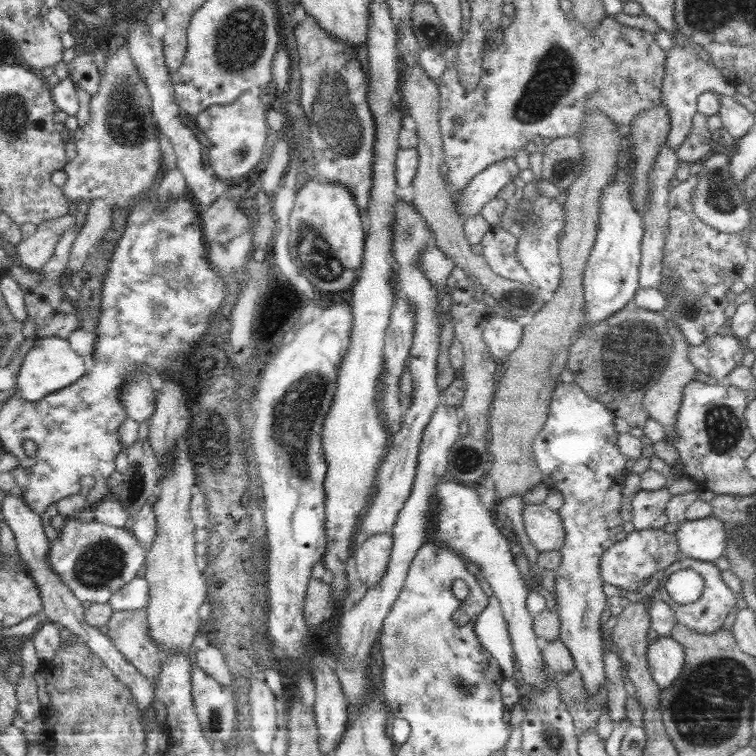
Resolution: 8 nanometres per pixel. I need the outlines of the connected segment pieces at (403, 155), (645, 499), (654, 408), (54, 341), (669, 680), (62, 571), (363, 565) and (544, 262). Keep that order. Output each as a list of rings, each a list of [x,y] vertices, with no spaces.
[[[414,148],[399,149],[396,152],[395,180],[397,191],[396,197],[407,202],[413,201],[413,181],[417,174],[419,155]]]
[[[660,488],[658,490],[638,490],[630,502],[632,508],[628,515],[628,518],[634,524],[636,530],[644,529],[660,529],[664,525],[668,524],[668,518],[666,517],[666,506],[672,496],[666,488]]]
[[[666,318],[666,328],[668,328],[668,334],[672,338],[672,354],[668,363],[664,365],[664,372],[660,373],[660,377],[656,379],[656,382],[644,393],[642,397],[642,406],[646,408],[649,418],[654,420],[657,424],[663,427],[665,433],[665,440],[670,443],[672,438],[678,437],[676,427],[676,414],[678,414],[679,408],[682,404],[682,398],[684,398],[684,386],[690,384],[690,382],[696,381],[696,372],[698,369],[694,367],[692,361],[688,359],[688,350],[690,350],[691,344],[686,341],[684,333],[680,331],[680,327],[672,321],[672,319]]]
[[[58,336],[37,338],[34,346],[28,351],[18,371],[17,384],[20,386],[20,396],[24,400],[36,402],[48,393],[60,390],[75,383],[88,370],[84,358],[74,352],[67,339]]]
[[[659,637],[650,641],[647,662],[653,680],[662,689],[668,689],[686,665],[684,650],[671,637]]]
[[[67,516],[64,526],[60,528],[58,538],[50,541],[48,561],[50,561],[50,567],[62,577],[62,581],[68,585],[78,600],[84,604],[108,603],[122,585],[136,577],[140,567],[145,564],[145,555],[146,551],[138,544],[137,538],[130,532],[129,527],[116,528],[109,524],[102,524],[95,519],[90,522],[82,522],[77,516]]]
[[[390,532],[368,536],[355,543],[352,567],[367,588],[376,586],[384,578],[388,570],[392,545]]]
[[[538,197],[532,206],[531,224],[521,236],[518,236],[516,259],[526,268],[531,282],[538,289],[556,293],[561,284],[561,267],[557,234],[565,228],[563,206],[555,198]]]

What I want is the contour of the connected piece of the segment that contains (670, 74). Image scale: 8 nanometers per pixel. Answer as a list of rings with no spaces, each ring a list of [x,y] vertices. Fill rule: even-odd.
[[[672,46],[666,54],[661,86],[661,100],[668,107],[668,117],[670,117],[670,132],[667,139],[669,148],[675,152],[690,135],[690,130],[694,126],[694,116],[697,113],[698,95],[703,92],[715,92],[733,97],[737,93],[737,88],[738,85],[730,82],[716,67],[704,62],[696,50],[690,47]]]

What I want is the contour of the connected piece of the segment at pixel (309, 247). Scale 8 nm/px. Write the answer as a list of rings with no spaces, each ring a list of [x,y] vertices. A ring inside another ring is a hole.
[[[318,176],[306,182],[296,195],[294,212],[290,214],[290,254],[297,270],[323,294],[334,294],[351,288],[355,284],[358,271],[362,266],[366,231],[362,216],[354,203],[352,192],[341,185],[331,184]]]

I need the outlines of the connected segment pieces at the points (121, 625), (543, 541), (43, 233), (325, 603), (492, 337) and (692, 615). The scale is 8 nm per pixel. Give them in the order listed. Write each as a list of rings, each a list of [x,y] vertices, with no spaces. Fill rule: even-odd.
[[[146,607],[113,611],[106,624],[112,644],[152,684],[158,677],[162,650],[149,638]]]
[[[524,504],[522,516],[526,534],[538,552],[560,551],[564,546],[565,530],[557,513],[542,504]]]
[[[66,214],[37,225],[36,232],[32,236],[20,241],[15,247],[21,264],[34,269],[42,270],[44,264],[53,255],[55,246],[64,232],[72,232],[76,224],[76,218],[72,214]]]
[[[314,576],[308,582],[303,616],[308,625],[316,627],[320,623],[326,623],[330,617],[331,587]]]
[[[492,314],[483,332],[488,353],[498,362],[506,360],[520,344],[523,332],[523,326],[516,319]]]
[[[692,558],[677,560],[674,563],[670,563],[668,567],[662,570],[659,575],[660,586],[658,586],[654,596],[656,599],[663,600],[673,610],[675,620],[679,624],[686,626],[686,628],[693,632],[711,636],[714,632],[722,629],[724,621],[730,612],[732,612],[736,606],[742,604],[740,596],[734,593],[734,591],[724,583],[724,580],[721,577],[721,572],[722,571],[711,561],[694,560]],[[684,569],[695,570],[704,579],[704,588],[700,598],[696,600],[696,602],[690,604],[678,604],[677,602],[674,602],[665,589],[665,584],[670,574],[677,570]]]

